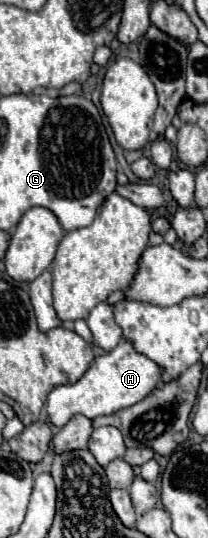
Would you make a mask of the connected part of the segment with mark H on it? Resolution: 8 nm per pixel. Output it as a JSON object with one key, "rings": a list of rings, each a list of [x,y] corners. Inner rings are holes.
{"rings":[[[121,340],[115,350],[105,352],[95,358],[95,362],[89,366],[89,370],[75,382],[75,384],[61,384],[55,386],[47,396],[47,414],[49,420],[63,428],[75,414],[83,414],[89,420],[105,414],[115,414],[121,408],[133,406],[141,402],[147,394],[153,392],[161,382],[161,368],[149,360],[147,356],[133,350],[131,342]]]}

